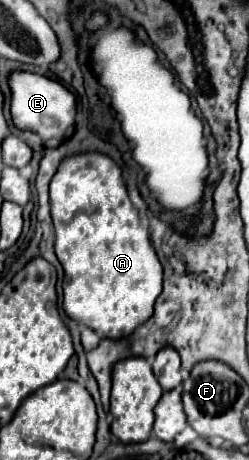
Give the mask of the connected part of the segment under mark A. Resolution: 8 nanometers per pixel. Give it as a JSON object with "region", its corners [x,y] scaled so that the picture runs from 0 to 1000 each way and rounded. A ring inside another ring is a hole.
{"region":[[[410,330],[265,339],[201,396],[201,443],[225,496],[225,557],[257,583],[265,683],[345,700],[418,735],[514,730],[618,678],[618,657],[651,635],[651,574],[602,530],[602,500],[570,491],[562,461],[514,430],[482,361]]]}

